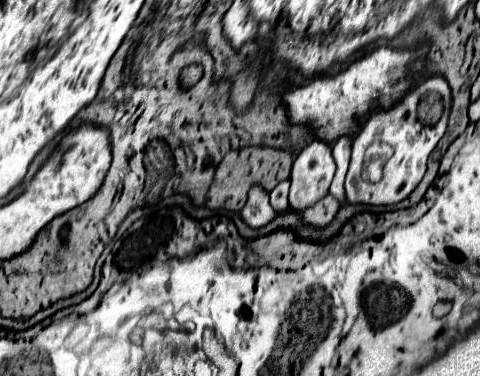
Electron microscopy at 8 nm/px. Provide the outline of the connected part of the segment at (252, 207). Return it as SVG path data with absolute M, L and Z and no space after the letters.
M256 188L256 190L250 194L248 204L245 204L242 209L242 220L244 220L250 228L254 228L254 230L266 226L266 224L272 222L276 216L278 216L278 212L274 212L274 208L270 206L268 194L262 192L260 188Z

